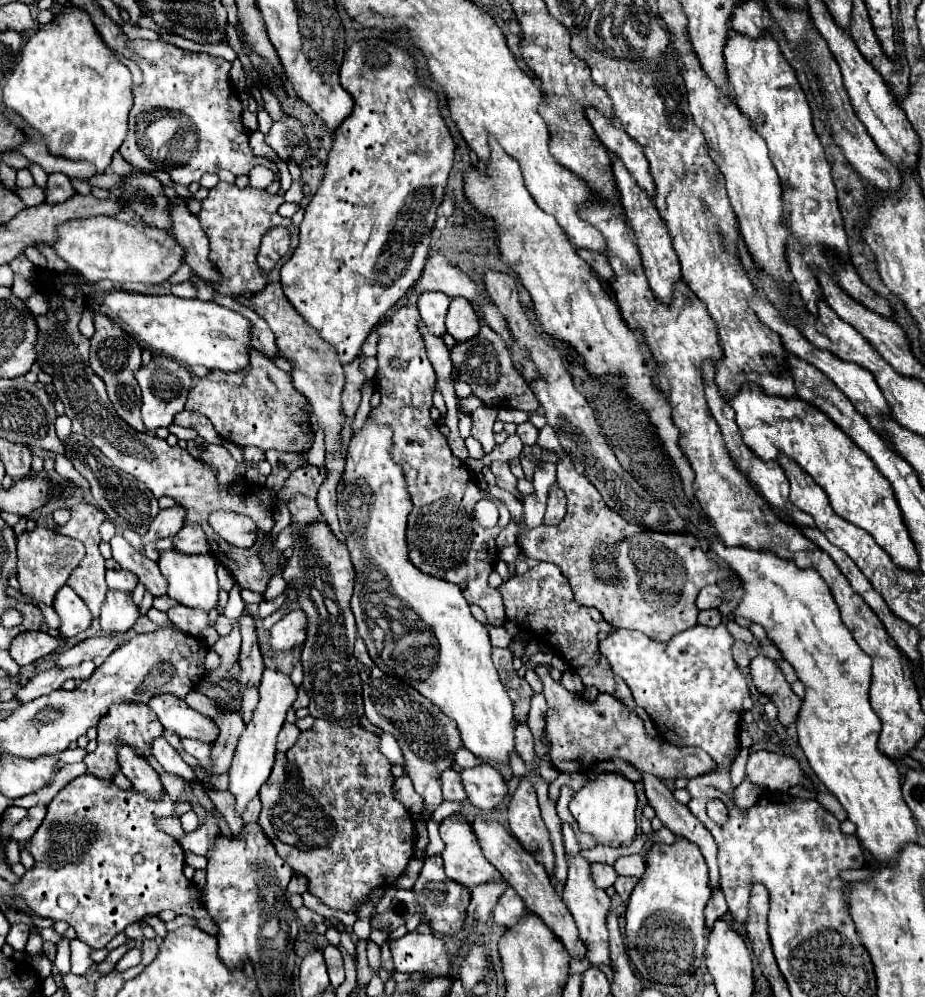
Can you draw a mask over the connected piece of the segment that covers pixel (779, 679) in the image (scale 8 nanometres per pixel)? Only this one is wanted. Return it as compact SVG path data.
M759 654L751 662L751 676L753 676L753 684L757 686L757 690L761 694L769 696L769 700L777 706L779 722L783 726L793 724L795 714L801 708L801 698L797 694L793 694L793 690L791 690L789 682L785 680L783 672L779 670L779 666L773 660Z

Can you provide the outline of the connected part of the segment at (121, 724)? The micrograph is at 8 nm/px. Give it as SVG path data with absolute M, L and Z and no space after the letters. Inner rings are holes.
M115 704L111 708L111 712L107 716L101 718L99 726L97 726L97 750L85 756L85 764L87 764L87 772L93 776L103 776L103 782L113 782L115 774L119 772L119 762L117 762L117 746L119 744L127 744L135 750L135 754L139 754L141 758L149 758L151 756L151 744L155 738L163 736L165 728L159 724L159 720L155 720L155 714L151 712L151 708L147 708L145 704Z

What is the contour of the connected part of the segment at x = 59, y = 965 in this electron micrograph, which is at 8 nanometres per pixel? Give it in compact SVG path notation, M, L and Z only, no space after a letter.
M61 938L61 942L59 942L57 958L55 958L55 968L59 970L59 974L62 976L70 972L70 946L67 938Z

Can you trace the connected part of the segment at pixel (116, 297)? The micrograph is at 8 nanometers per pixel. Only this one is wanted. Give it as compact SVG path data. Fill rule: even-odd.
M111 292L105 296L105 308L113 322L131 334L141 346L159 350L187 366L207 366L211 370L239 372L249 364L251 322L215 302L179 298L173 294L147 296L129 292Z

